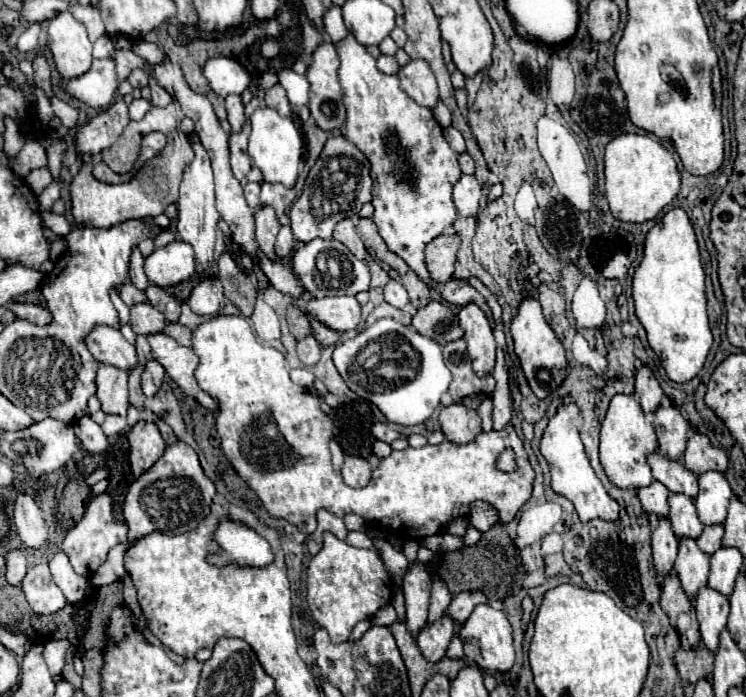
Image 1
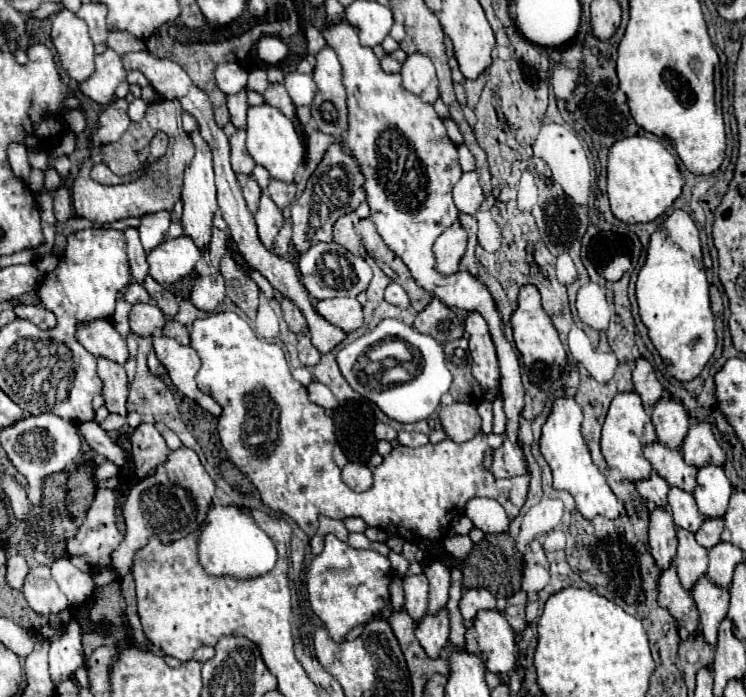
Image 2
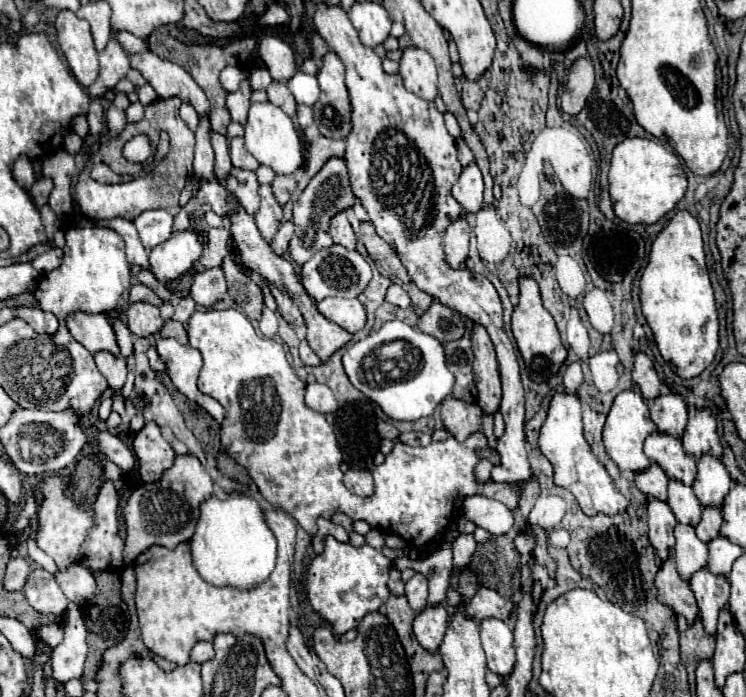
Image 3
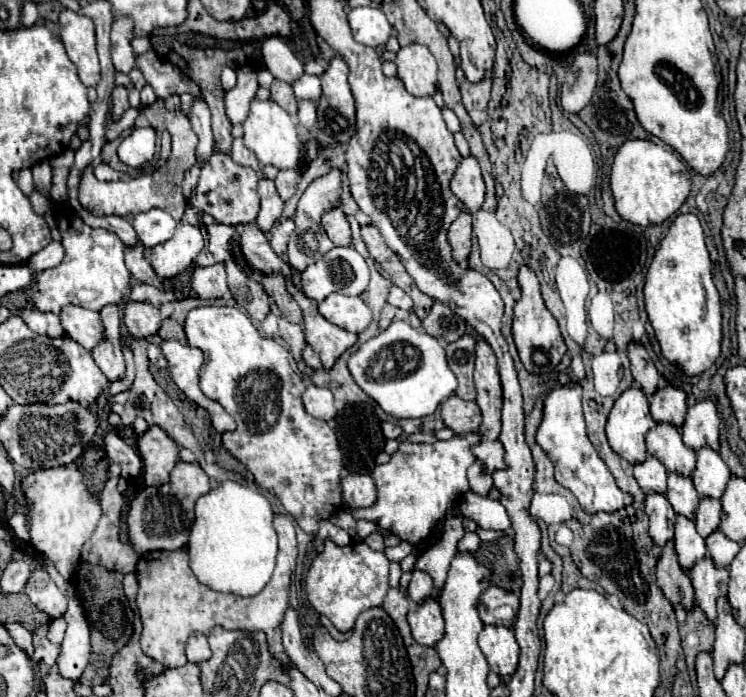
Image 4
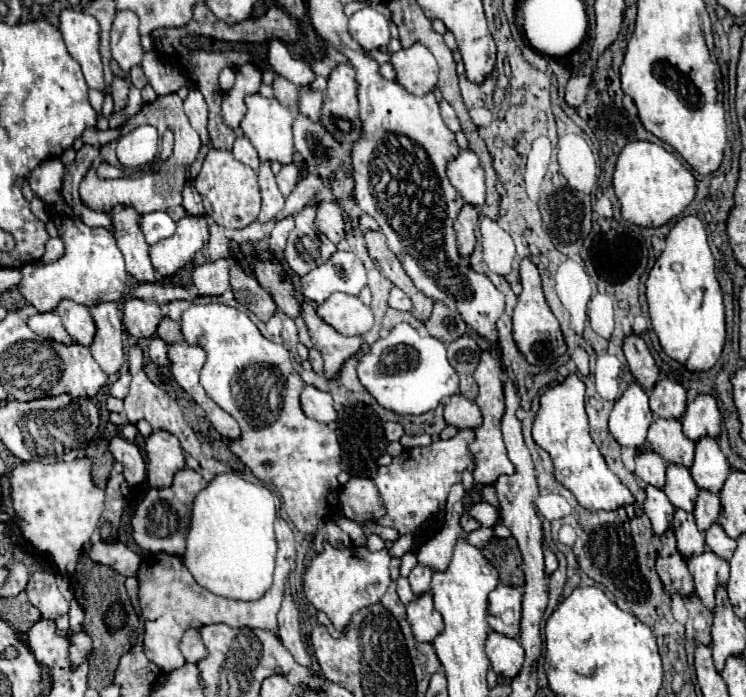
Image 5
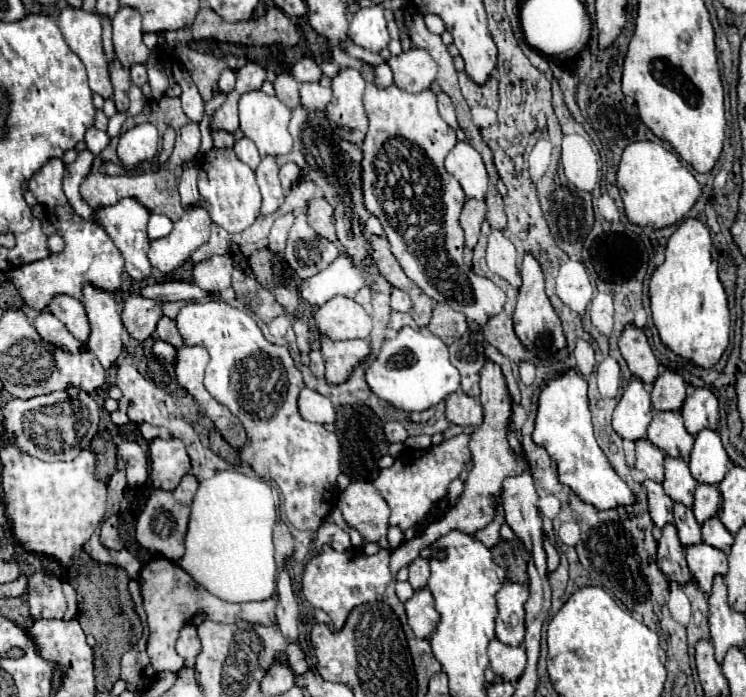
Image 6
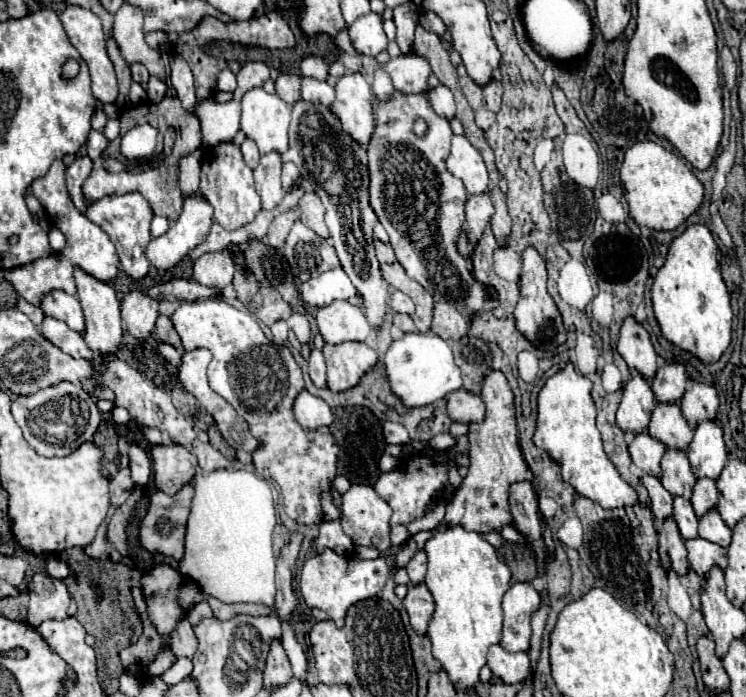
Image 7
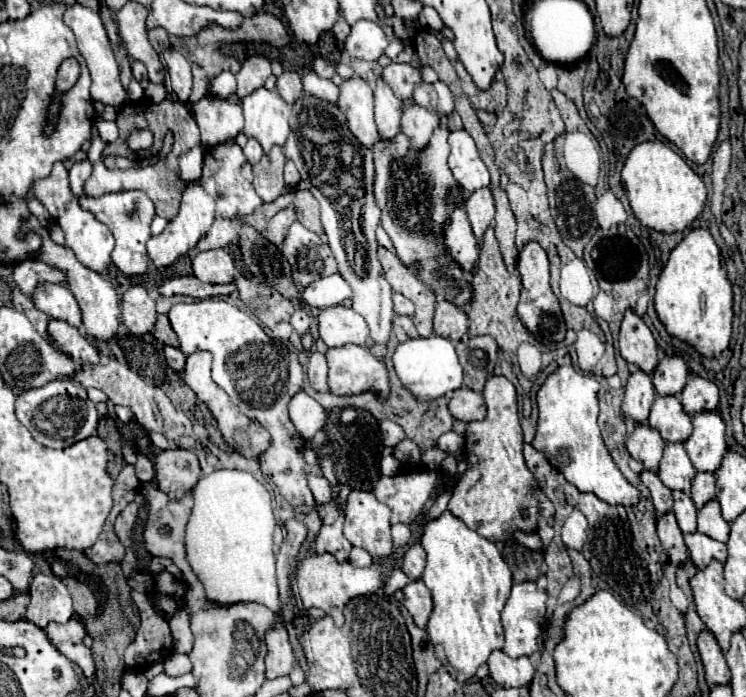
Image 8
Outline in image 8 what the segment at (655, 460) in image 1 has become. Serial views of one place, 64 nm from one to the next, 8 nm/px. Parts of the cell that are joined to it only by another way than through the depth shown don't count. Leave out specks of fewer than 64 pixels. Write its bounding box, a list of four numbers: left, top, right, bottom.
[648,396,692,442]

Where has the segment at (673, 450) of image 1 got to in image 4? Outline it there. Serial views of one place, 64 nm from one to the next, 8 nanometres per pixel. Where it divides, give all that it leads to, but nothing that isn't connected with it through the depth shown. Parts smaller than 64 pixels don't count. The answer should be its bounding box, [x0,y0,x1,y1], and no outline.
[650,386,686,428]

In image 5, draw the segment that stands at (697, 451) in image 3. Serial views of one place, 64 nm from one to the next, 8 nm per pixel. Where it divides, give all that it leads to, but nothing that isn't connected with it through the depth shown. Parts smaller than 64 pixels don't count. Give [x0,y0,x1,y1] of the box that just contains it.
[682,394,722,442]

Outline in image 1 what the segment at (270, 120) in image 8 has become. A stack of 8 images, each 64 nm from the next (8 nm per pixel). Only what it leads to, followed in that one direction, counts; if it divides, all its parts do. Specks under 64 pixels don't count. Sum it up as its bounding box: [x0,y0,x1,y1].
[248,108,302,188]

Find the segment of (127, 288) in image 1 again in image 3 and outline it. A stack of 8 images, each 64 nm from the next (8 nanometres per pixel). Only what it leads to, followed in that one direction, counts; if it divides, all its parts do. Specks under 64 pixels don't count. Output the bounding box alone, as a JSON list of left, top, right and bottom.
[128,284,160,306]

